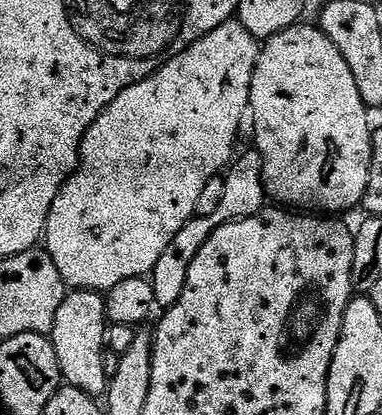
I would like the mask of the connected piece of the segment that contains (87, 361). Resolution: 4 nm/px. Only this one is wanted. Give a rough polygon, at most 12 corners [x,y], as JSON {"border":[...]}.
{"border":[[67,293],[48,337],[62,381],[105,395],[106,299]]}

